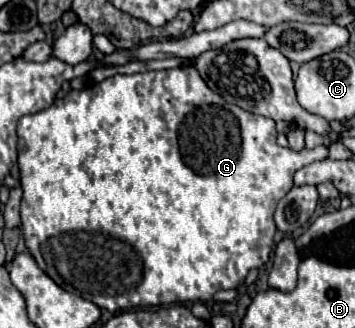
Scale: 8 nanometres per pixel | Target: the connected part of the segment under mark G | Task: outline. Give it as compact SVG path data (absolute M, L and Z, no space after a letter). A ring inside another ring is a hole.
M182 64L180 68L142 72L122 76L116 74L102 82L90 84L82 90L72 90L62 100L56 100L50 108L22 116L18 122L18 166L20 184L24 190L20 218L22 232L28 252L34 256L38 266L66 292L82 296L108 312L122 312L142 306L162 306L162 304L184 304L184 302L208 302L218 290L232 290L244 282L252 268L260 268L268 262L274 246L274 210L276 204L292 188L292 174L302 166L324 160L328 146L302 148L300 152L282 148L276 142L274 120L242 110L236 104L226 102L220 94L212 92L192 64Z

